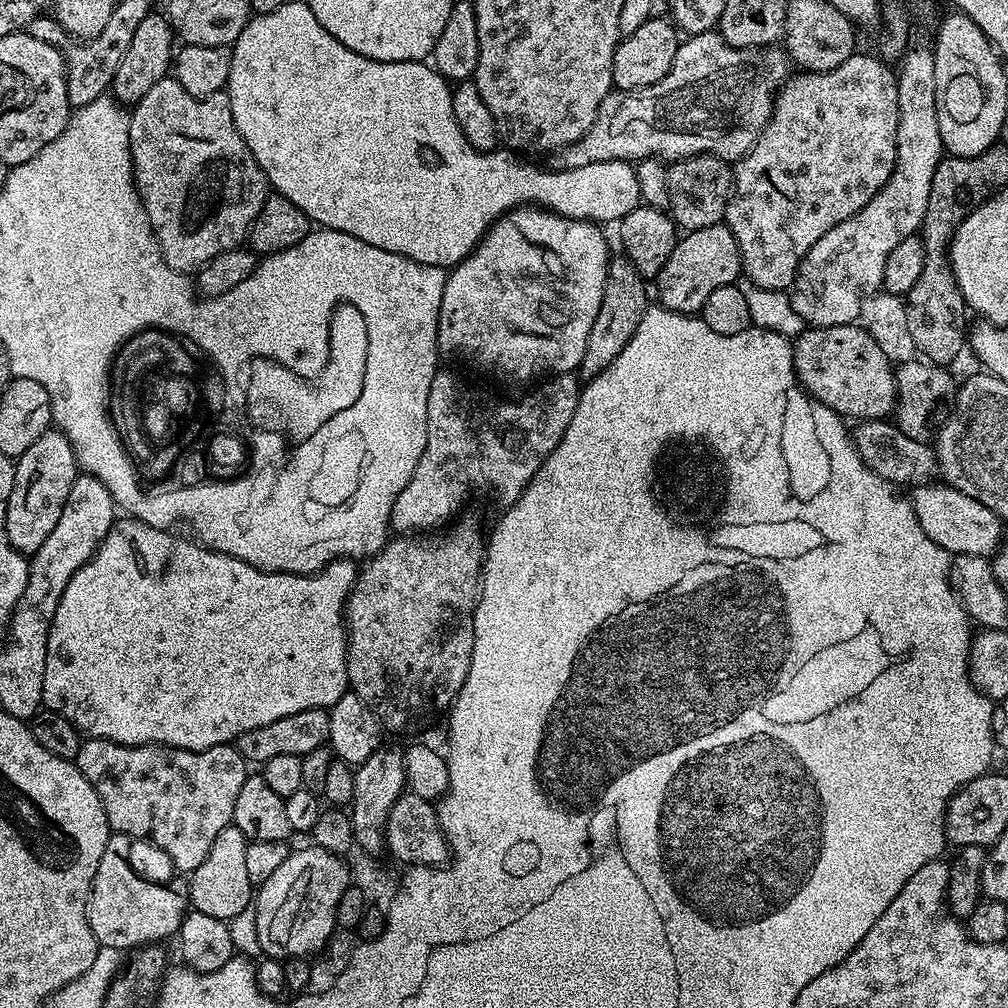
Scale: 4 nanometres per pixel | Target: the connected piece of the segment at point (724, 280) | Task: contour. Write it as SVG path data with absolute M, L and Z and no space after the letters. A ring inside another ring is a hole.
M721 222L702 230L684 232L677 239L670 258L666 258L666 266L662 266L655 278L654 296L660 299L657 300L659 307L671 312L696 314L703 309L706 298L710 298L713 290L737 283L741 276L738 242L734 242L734 234L728 225Z

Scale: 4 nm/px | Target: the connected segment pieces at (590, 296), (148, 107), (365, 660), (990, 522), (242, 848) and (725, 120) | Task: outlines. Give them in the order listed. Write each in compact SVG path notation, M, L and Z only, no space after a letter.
M521 206L512 209L511 212L505 212L503 216L498 217L494 223L488 227L488 232L484 235L475 250L470 253L460 264L457 264L455 268L448 272L448 281L446 286L442 290L442 306L440 307L440 313L438 314L438 334L436 335L436 342L441 353L453 352L456 356L465 356L468 360L473 360L476 364L481 364L486 371L492 376L497 376L500 380L505 380L508 384L524 384L527 380L536 380L539 376L543 378L551 378L553 376L560 376L563 372L575 373L579 369L582 362L582 354L586 354L586 338L590 338L590 326L594 326L594 318L598 318L598 306L602 306L602 294L604 293L604 287L606 286L606 278L608 277L608 262L610 259L610 251L608 252L608 244L604 241L604 232L599 223L590 220L571 220L565 216L560 216L558 213L553 212L546 208L538 208L535 206Z
M175 78L159 80L154 82L152 89L131 109L128 125L130 126L130 150L132 151L132 179L136 182L136 192L144 203L152 233L155 234L157 242L160 243L162 258L165 262L176 272L192 274L210 263L216 255L230 251L231 248L241 247L245 243L254 218L262 210L262 206L270 194L270 185L262 174L258 162L254 162L254 154L250 154L242 134L238 134L238 130L234 126L234 118L230 110L230 97L227 91L216 92L212 96L191 96L186 94L186 90L182 90L182 86Z
M461 515L455 522L449 523L447 527L435 534L424 534L419 538L409 538L407 535L400 534L389 539L384 549L377 552L359 569L356 585L352 587L348 601L344 603L349 689L355 692L358 698L362 698L362 702L366 702L368 709L375 714L377 720L387 731L388 728L392 732L418 731L423 724L430 723L439 712L447 713L451 709L452 701L455 700L466 682L466 674L470 670L474 650L474 614L476 613L478 589L482 583L482 557L486 552L486 540L485 537L480 537L479 522L472 516L463 516Z
M943 482L936 483L917 484L910 492L912 509L918 518L918 526L922 526L922 530L926 530L926 538L930 538L930 542L938 542L938 546L942 546L949 554L960 553L962 555L976 555L985 558L991 557L996 549L1000 547L1002 539L1002 533L1000 533L1002 521L1000 517L996 515L994 510L982 506L982 502L962 494L962 490L950 488Z
M230 823L218 833L210 846L210 854L202 866L198 866L190 873L192 880L186 887L186 896L191 907L202 914L210 914L210 918L218 918L225 922L232 922L235 916L249 911L254 900L254 886L246 874L246 846L249 840L238 830L236 825Z
M716 30L697 32L687 39L674 54L674 66L662 82L654 82L654 86L633 92L609 92L602 106L598 106L598 114L586 134L578 142L559 149L551 157L551 167L559 170L590 166L590 162L639 162L653 158L675 162L705 154L718 156L725 162L735 162L745 156L756 145L756 139L772 117L774 97L790 75L788 53L780 46L735 48L725 42Z

